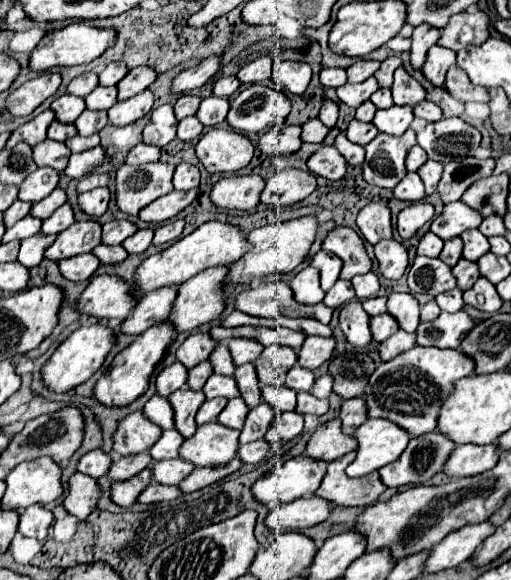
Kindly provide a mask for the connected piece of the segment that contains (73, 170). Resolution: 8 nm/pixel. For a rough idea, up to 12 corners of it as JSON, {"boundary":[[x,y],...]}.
{"boundary":[[101,145],[73,153],[65,173],[73,179],[93,173],[105,161]]}

